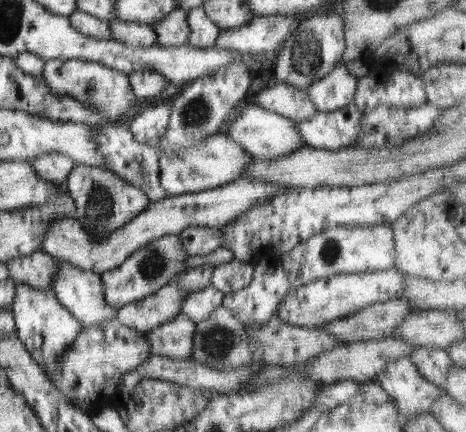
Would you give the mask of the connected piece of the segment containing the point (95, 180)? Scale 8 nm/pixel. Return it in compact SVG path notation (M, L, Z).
M76 162L75 165L65 182L68 193L76 205L73 217L81 223L83 229L91 231L95 239L108 237L110 231L114 231L124 223L129 223L139 213L145 211L152 202L144 191L127 183L111 169L91 168Z

